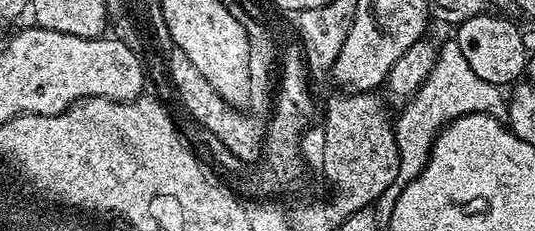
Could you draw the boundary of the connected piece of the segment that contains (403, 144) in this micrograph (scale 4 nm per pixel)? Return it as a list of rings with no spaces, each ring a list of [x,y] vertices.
[[[448,38],[443,45],[439,45],[436,61],[430,70],[430,74],[426,78],[426,82],[422,82],[422,86],[417,90],[405,104],[404,110],[395,119],[394,127],[396,129],[396,145],[398,146],[398,174],[396,175],[395,187],[402,189],[406,187],[414,178],[418,178],[418,174],[426,166],[429,156],[432,154],[432,147],[436,141],[436,135],[446,127],[451,120],[462,118],[466,114],[474,114],[475,112],[484,112],[487,116],[493,116],[495,120],[501,122],[507,121],[508,118],[508,101],[501,85],[491,84],[484,81],[481,76],[466,63],[466,57],[462,54],[461,48],[455,38]]]

